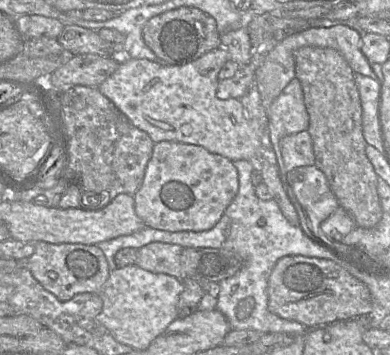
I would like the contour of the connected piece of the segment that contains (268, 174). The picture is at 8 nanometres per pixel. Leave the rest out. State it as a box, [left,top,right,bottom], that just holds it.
[260,158,299,226]

